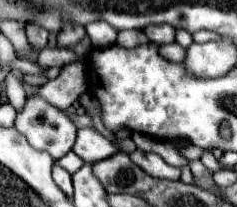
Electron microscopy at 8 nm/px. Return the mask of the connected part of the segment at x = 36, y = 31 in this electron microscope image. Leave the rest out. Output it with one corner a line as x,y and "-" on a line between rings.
27,25
27,39
31,45
37,45
37,47
45,47
47,43
47,37
49,37
49,31
39,27
39,25

